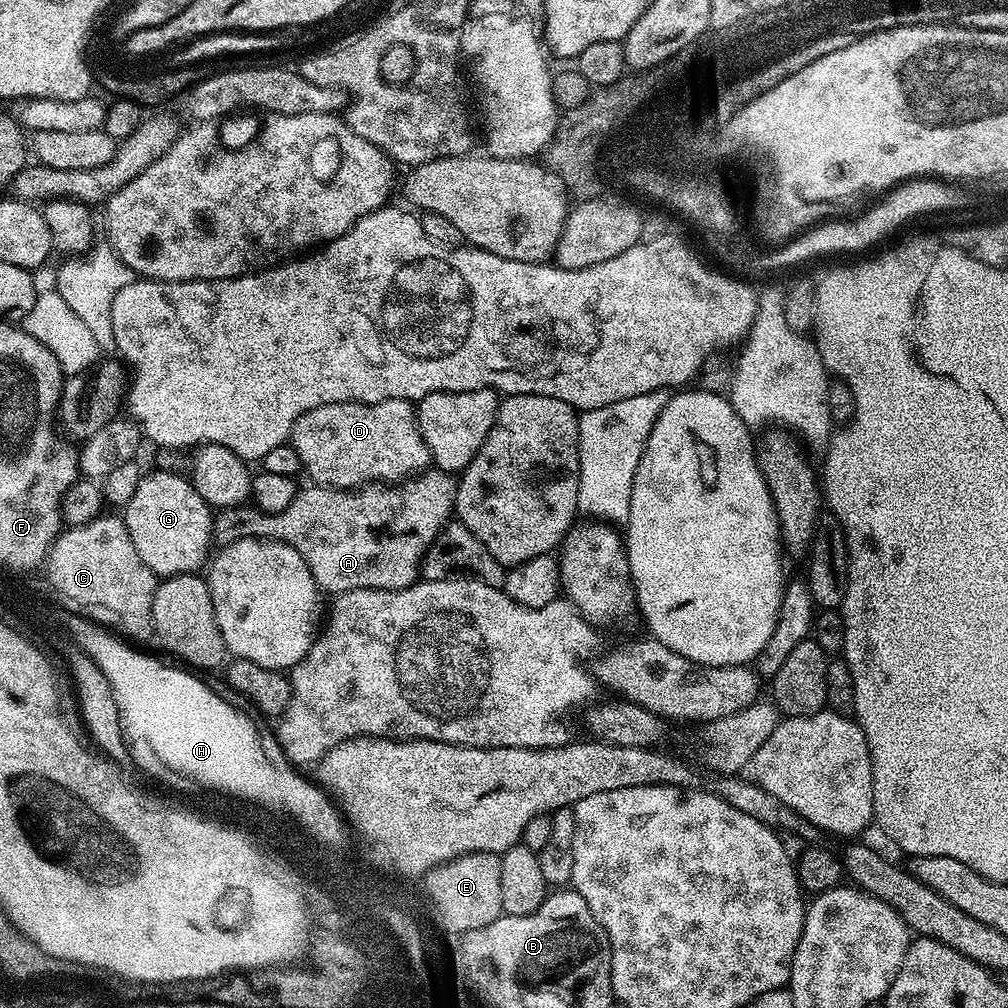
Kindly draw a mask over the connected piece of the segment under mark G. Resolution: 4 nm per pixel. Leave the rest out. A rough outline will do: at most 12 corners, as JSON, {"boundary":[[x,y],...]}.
{"boundary":[[141,475],[122,509],[157,577],[196,572],[213,509],[191,479]]}

